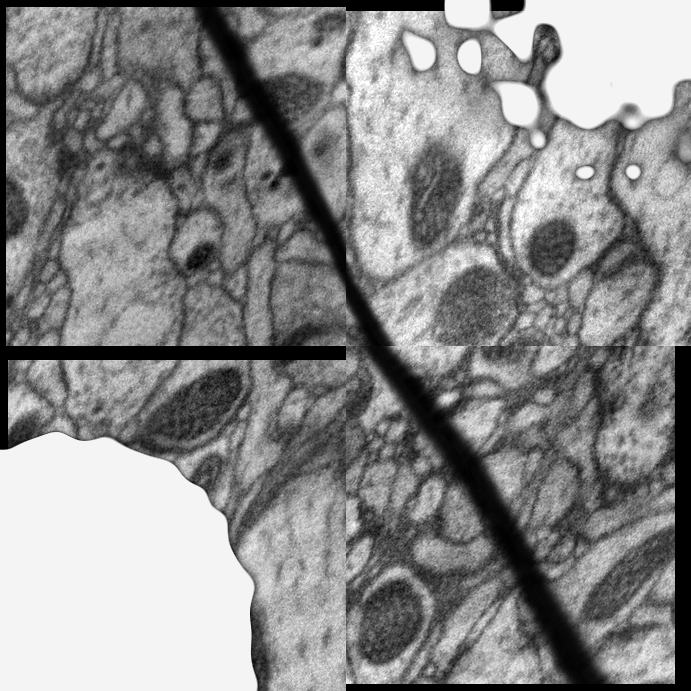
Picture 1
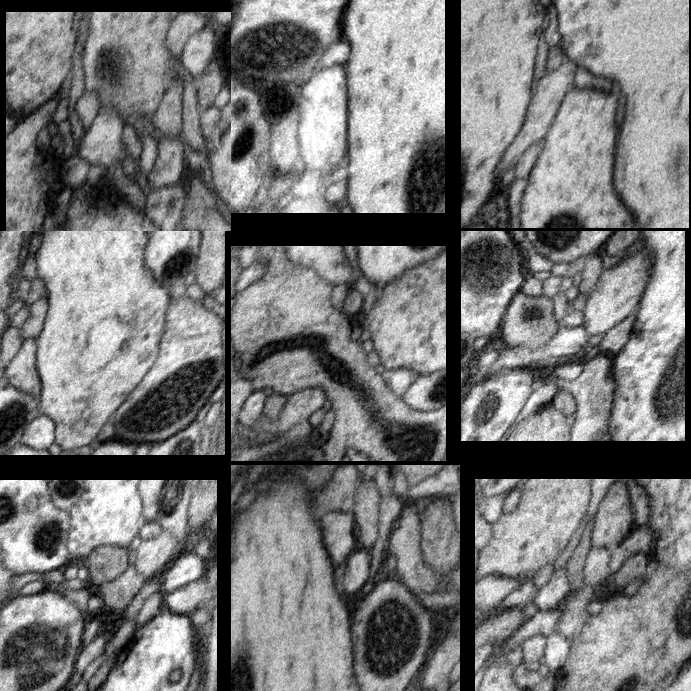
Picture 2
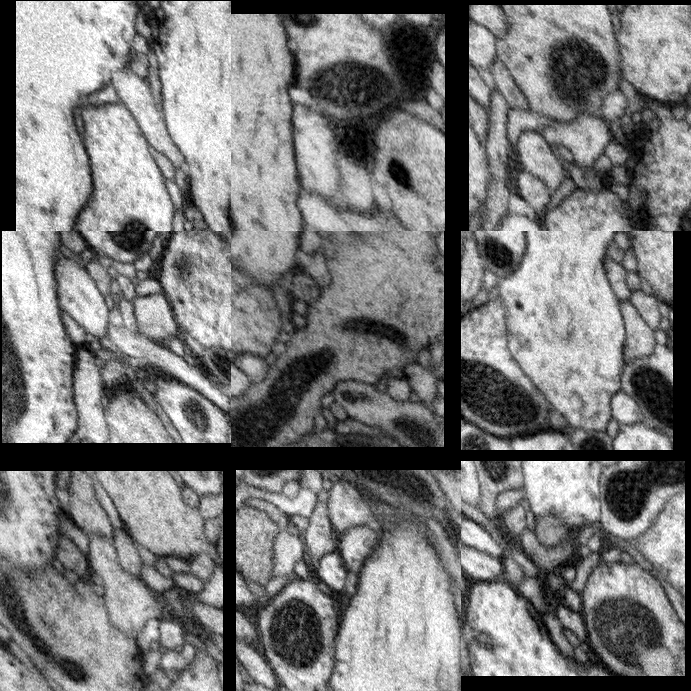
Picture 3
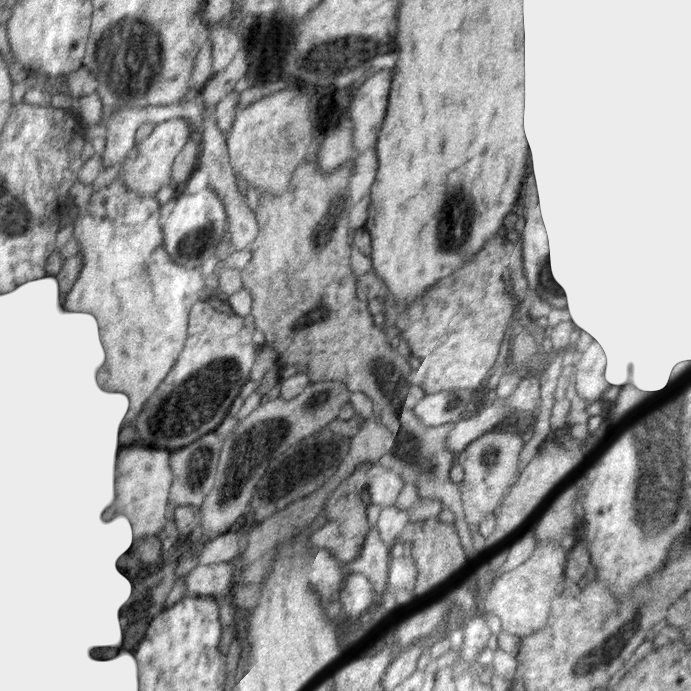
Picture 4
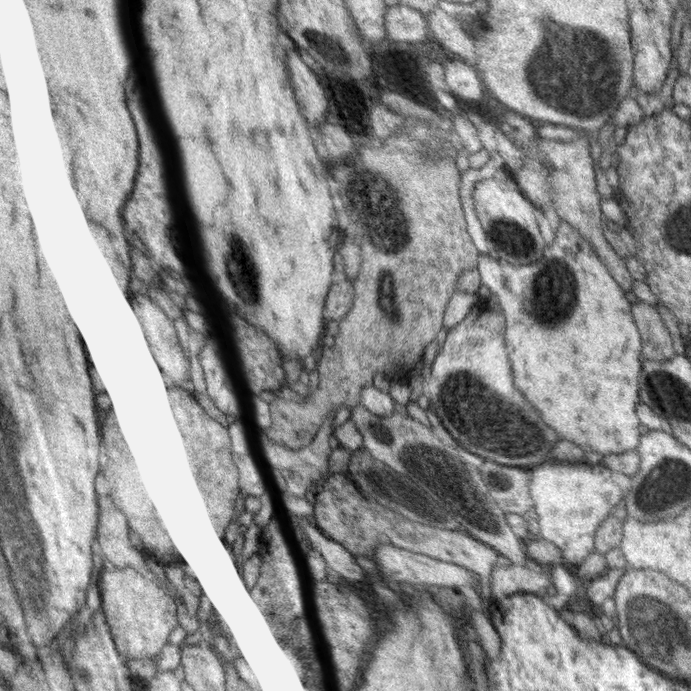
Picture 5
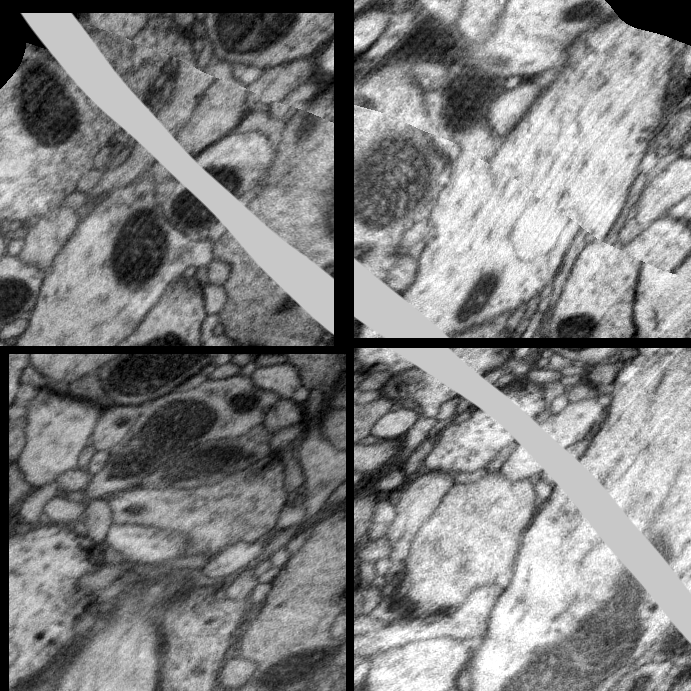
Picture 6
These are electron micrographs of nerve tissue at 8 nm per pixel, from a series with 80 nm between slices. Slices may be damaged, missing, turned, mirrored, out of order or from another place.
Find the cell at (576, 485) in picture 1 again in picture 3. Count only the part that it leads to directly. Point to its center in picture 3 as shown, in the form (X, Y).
(84, 512)

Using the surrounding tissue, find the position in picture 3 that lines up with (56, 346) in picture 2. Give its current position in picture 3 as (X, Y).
(604, 317)

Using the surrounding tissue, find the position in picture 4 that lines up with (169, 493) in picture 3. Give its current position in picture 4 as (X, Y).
(512, 517)

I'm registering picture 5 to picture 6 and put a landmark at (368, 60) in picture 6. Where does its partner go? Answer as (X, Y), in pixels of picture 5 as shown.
(447, 109)

